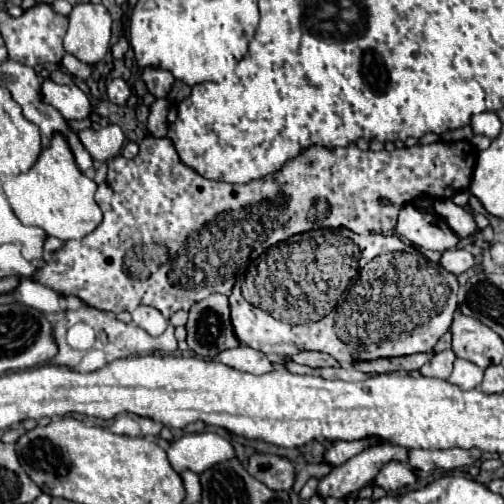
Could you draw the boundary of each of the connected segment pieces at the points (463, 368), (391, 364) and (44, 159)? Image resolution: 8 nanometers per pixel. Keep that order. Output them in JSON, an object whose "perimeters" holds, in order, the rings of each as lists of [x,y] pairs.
{"perimeters":[[[[456,359],[454,361],[454,371],[448,377],[448,381],[454,383],[454,385],[458,385],[464,391],[470,391],[470,389],[474,389],[474,387],[480,385],[482,375],[484,375],[484,371],[480,367],[476,367],[474,363],[470,363],[466,359]]],[[[434,351],[430,353],[416,353],[416,355],[406,355],[406,357],[390,357],[390,359],[376,359],[376,361],[364,361],[364,363],[354,363],[354,367],[358,371],[366,371],[366,373],[410,373],[414,369],[420,369],[426,361],[430,361],[430,357],[434,355]]],[[[54,135],[50,147],[40,153],[36,165],[26,175],[18,175],[2,183],[2,191],[24,225],[42,227],[50,237],[58,237],[62,241],[82,239],[102,221],[102,211],[94,201],[96,183],[76,167],[72,151],[62,135]]]]}

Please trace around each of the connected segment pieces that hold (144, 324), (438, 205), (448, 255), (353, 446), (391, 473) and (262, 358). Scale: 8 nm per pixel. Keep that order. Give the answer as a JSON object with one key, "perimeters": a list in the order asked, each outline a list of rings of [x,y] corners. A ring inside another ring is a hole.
{"perimeters":[[[[140,305],[132,311],[132,321],[142,327],[144,331],[148,331],[152,337],[158,337],[166,331],[166,319],[162,317],[162,313],[154,307],[148,305]]],[[[450,199],[436,201],[436,203],[434,203],[434,209],[436,209],[436,213],[438,213],[440,217],[446,219],[446,223],[450,225],[450,229],[452,229],[460,239],[468,239],[468,237],[472,237],[472,235],[478,233],[478,227],[476,227],[474,217],[472,217],[466,209],[454,205]]],[[[448,249],[440,257],[440,265],[456,275],[468,271],[474,265],[474,257],[464,249]]],[[[362,439],[362,441],[336,441],[324,455],[324,461],[328,461],[330,465],[342,465],[346,463],[350,457],[354,457],[356,453],[360,453],[362,449],[370,447],[378,443],[378,439]]],[[[390,461],[376,475],[374,483],[380,485],[382,489],[386,489],[386,491],[398,491],[398,489],[414,485],[416,483],[416,475],[408,465],[402,465],[398,461]]],[[[246,345],[226,349],[226,351],[218,353],[216,359],[222,361],[224,365],[232,367],[232,369],[254,373],[254,375],[262,375],[262,373],[268,373],[268,371],[274,369],[272,361],[262,351],[256,351],[256,349],[246,347]]]]}

